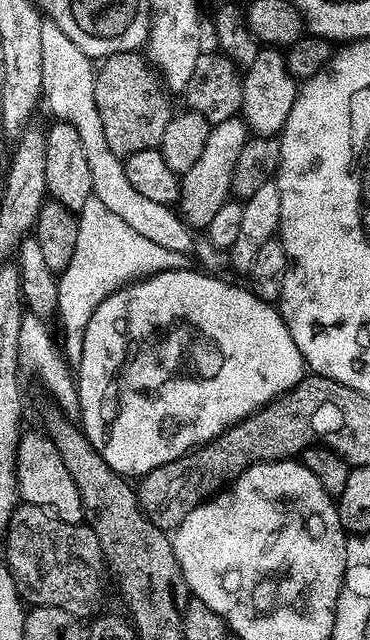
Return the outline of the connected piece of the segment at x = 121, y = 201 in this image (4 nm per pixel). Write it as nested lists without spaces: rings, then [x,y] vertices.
[[[43,20],[40,27],[40,43],[42,45],[42,96],[44,105],[50,108],[51,118],[76,127],[84,147],[88,168],[92,175],[92,191],[94,197],[112,211],[112,215],[124,219],[132,231],[144,235],[151,243],[159,247],[168,247],[170,251],[189,254],[195,248],[196,233],[171,206],[156,203],[145,195],[140,195],[132,183],[128,183],[126,166],[123,158],[114,154],[108,147],[108,139],[104,135],[104,123],[100,120],[100,111],[96,111],[96,87],[94,75],[95,62],[60,27],[55,21]]]

